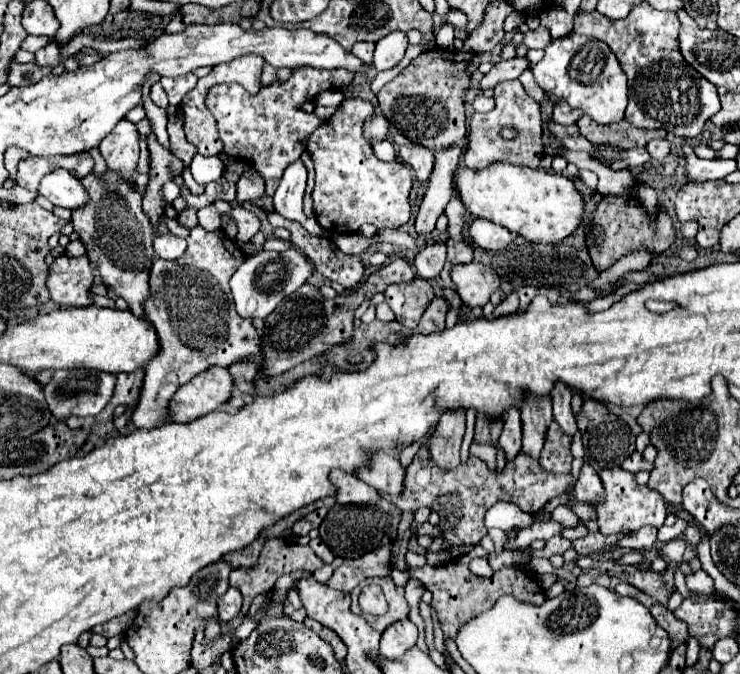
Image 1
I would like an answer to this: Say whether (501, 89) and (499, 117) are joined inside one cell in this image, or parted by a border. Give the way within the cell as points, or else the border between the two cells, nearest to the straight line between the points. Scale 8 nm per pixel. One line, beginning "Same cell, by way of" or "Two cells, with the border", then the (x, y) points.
Same cell, by way of (509, 105)

